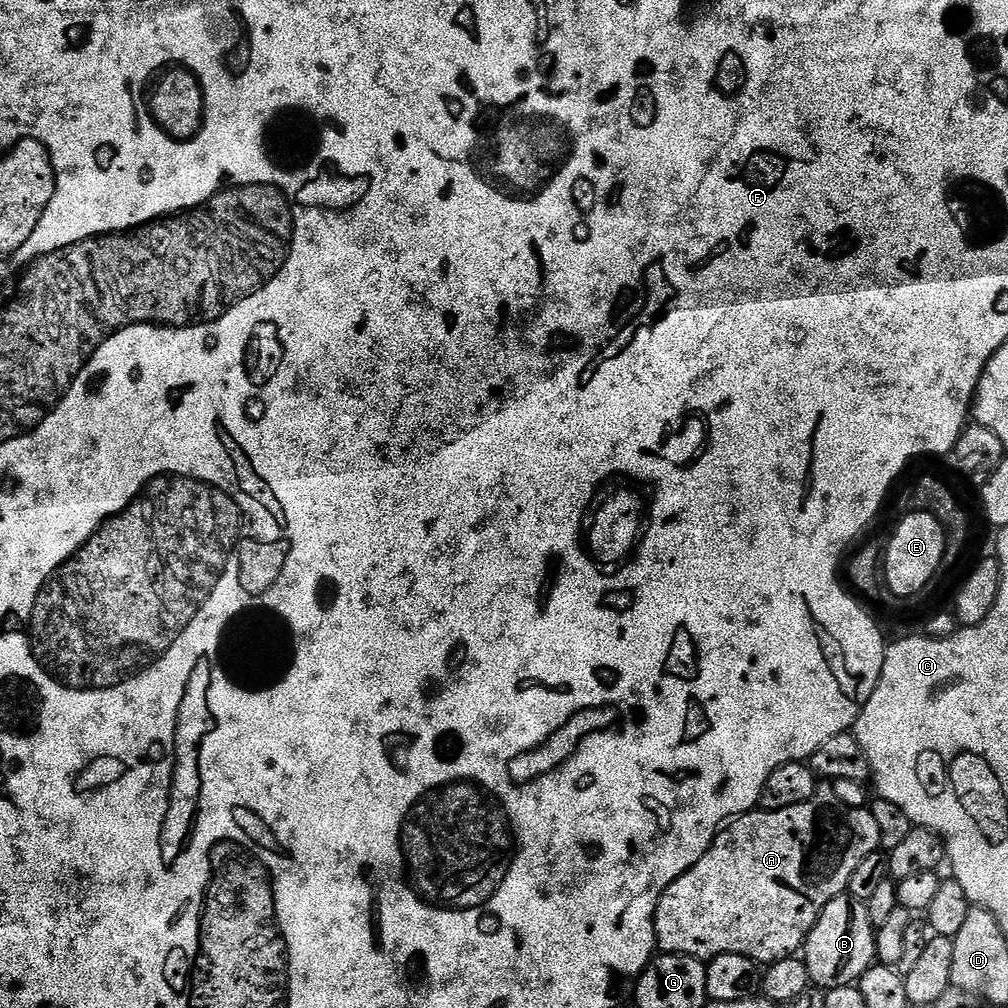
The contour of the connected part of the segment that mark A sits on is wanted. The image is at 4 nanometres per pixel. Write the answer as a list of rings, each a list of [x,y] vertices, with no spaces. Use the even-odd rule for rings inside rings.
[[[817,794],[802,802],[798,806],[786,806],[782,810],[753,810],[748,813],[746,822],[737,818],[727,826],[720,829],[715,840],[708,848],[707,854],[694,865],[682,878],[678,878],[662,894],[662,898],[656,907],[654,918],[654,930],[656,931],[656,947],[661,953],[673,952],[683,956],[692,956],[695,960],[705,962],[718,954],[742,954],[746,958],[755,960],[761,966],[767,966],[785,960],[788,956],[796,956],[803,949],[804,943],[813,926],[818,922],[822,910],[834,898],[845,895],[848,890],[850,878],[854,878],[854,872],[870,854],[874,854],[880,848],[880,835],[878,826],[874,823],[874,814],[867,807],[851,808],[848,804],[839,804],[832,796]]]

